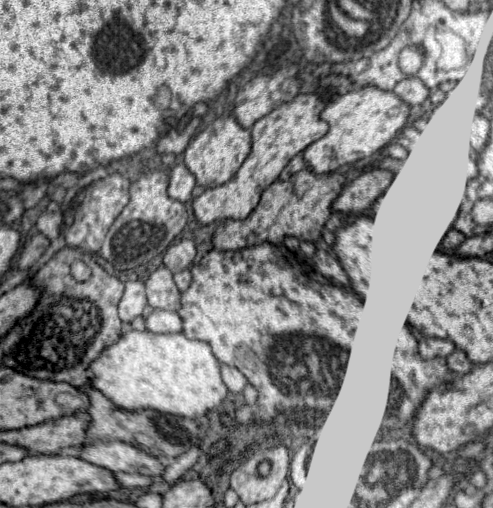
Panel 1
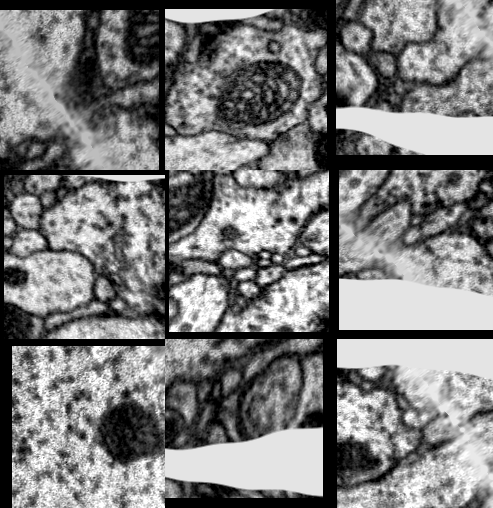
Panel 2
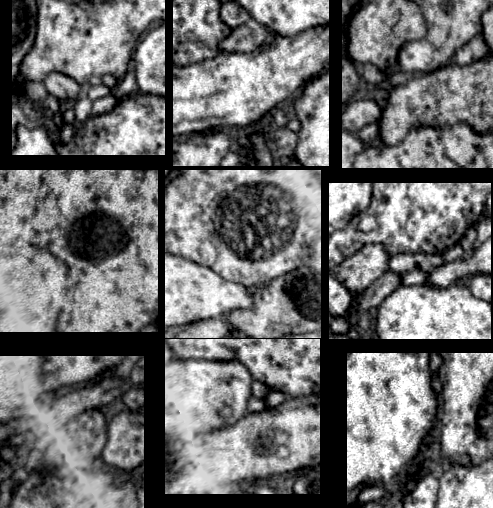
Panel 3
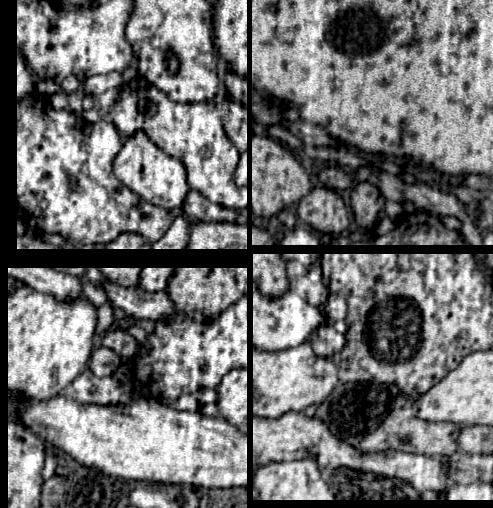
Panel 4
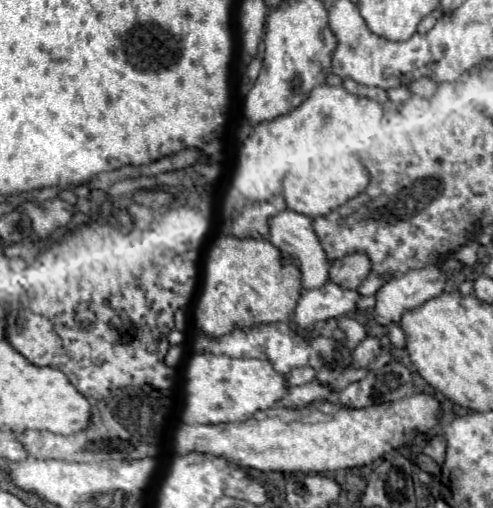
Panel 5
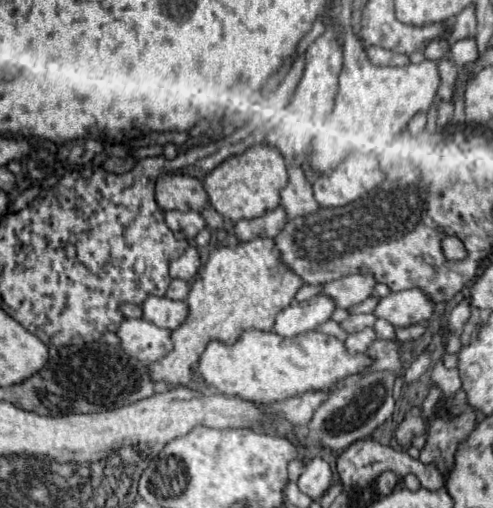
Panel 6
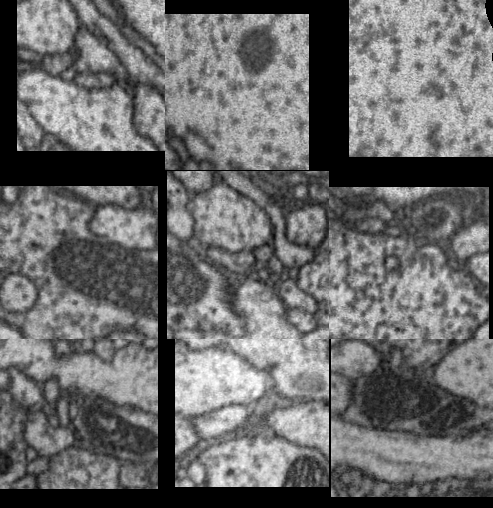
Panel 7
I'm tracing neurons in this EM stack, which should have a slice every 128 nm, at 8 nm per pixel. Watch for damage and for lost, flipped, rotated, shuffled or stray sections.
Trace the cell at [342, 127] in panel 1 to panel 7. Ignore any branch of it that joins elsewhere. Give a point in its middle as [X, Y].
[135, 230]

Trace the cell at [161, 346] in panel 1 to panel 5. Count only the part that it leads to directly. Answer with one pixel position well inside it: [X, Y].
[197, 388]

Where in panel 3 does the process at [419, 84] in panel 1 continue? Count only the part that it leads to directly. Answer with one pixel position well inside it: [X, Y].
[63, 88]

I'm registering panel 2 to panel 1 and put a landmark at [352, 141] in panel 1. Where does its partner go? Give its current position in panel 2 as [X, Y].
[205, 312]

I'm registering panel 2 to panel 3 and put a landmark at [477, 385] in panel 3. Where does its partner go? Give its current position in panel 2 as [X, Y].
[133, 20]

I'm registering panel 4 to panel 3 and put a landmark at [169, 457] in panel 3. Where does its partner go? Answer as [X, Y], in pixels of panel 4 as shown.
[326, 419]

